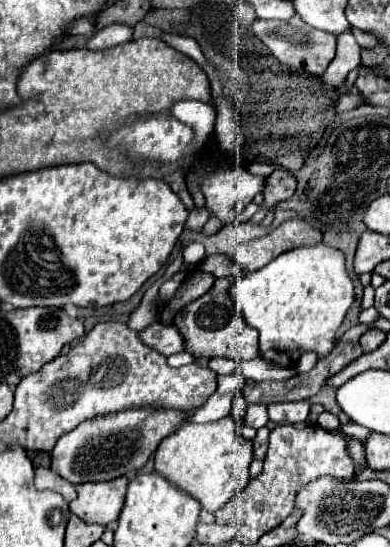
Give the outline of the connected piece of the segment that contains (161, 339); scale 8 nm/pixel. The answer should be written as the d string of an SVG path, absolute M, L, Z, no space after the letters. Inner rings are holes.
M154 323L150 327L146 327L140 333L140 339L158 349L162 355L172 355L178 351L184 351L184 337L180 335L180 331L174 325L162 325L162 323Z

